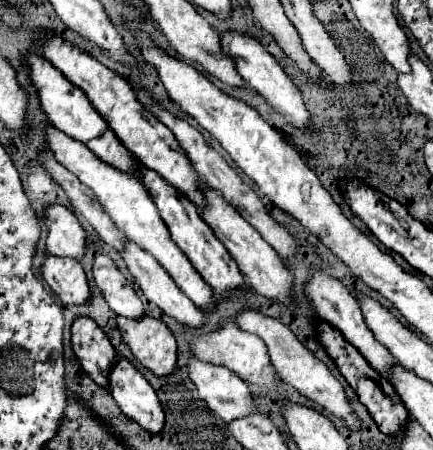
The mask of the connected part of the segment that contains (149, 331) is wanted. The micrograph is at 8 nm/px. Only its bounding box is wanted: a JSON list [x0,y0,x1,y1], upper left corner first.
[117,316,177,376]

